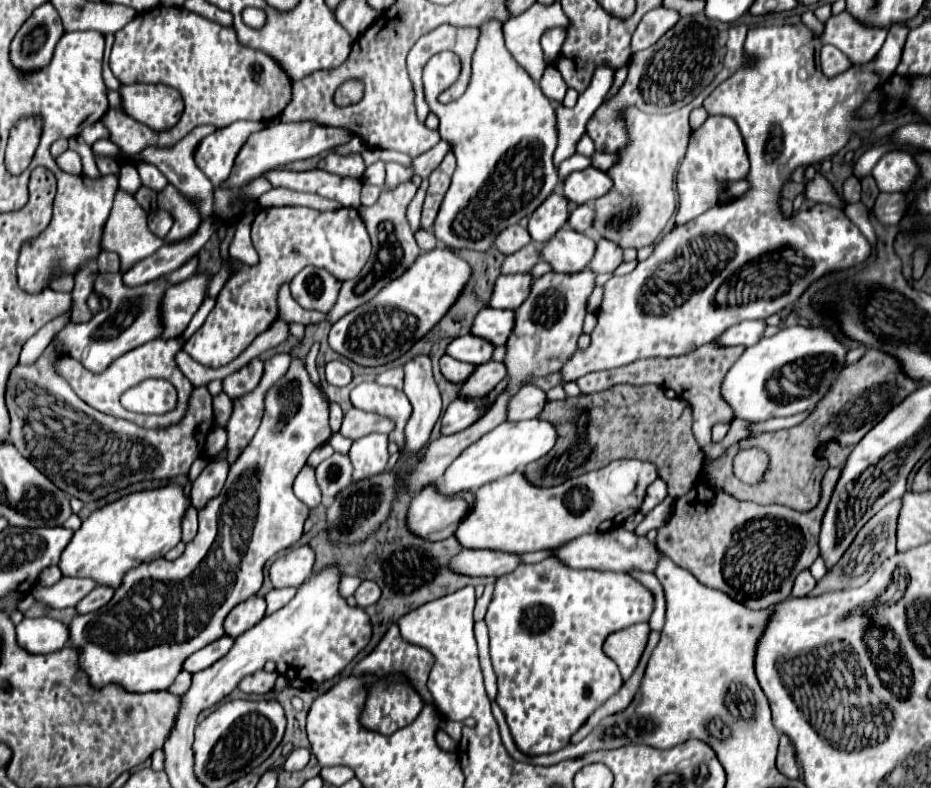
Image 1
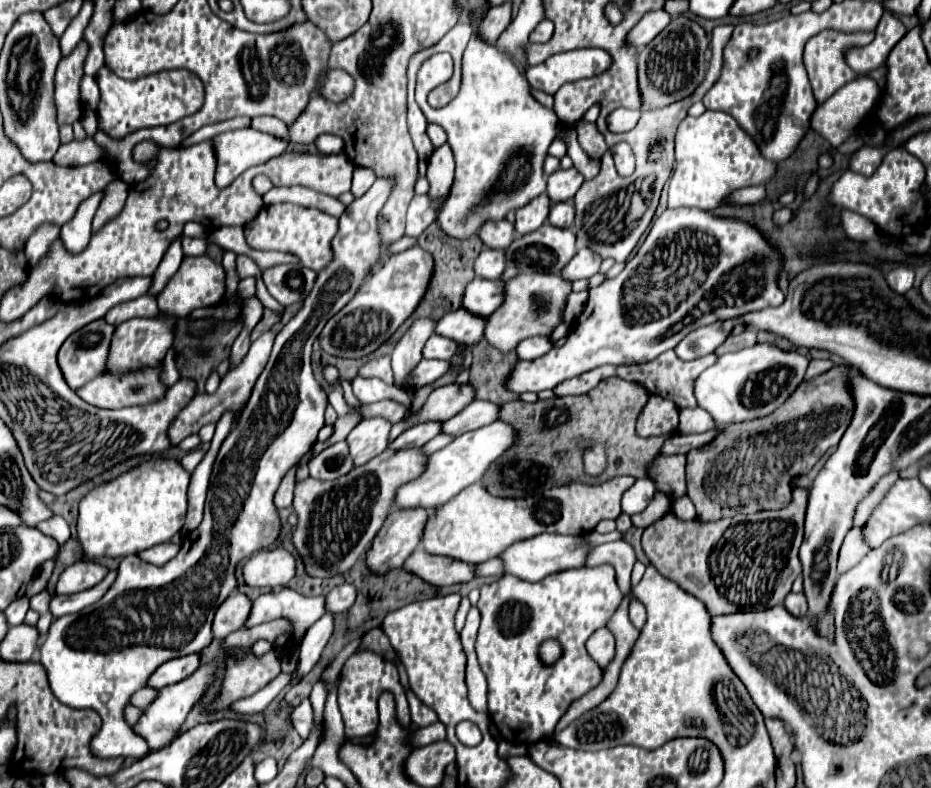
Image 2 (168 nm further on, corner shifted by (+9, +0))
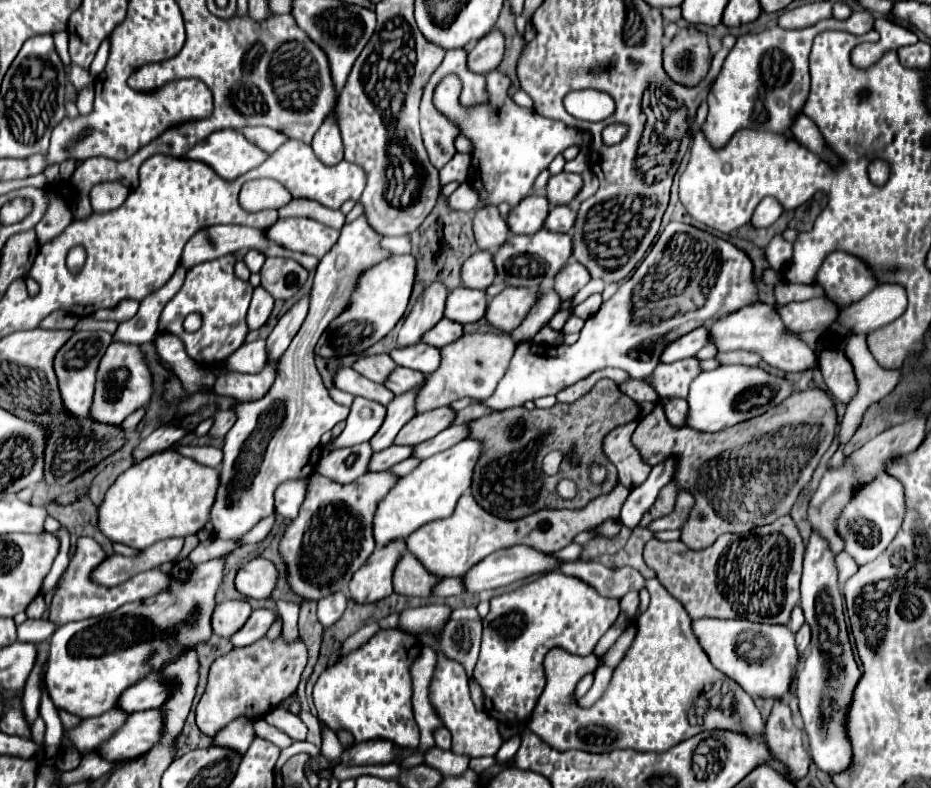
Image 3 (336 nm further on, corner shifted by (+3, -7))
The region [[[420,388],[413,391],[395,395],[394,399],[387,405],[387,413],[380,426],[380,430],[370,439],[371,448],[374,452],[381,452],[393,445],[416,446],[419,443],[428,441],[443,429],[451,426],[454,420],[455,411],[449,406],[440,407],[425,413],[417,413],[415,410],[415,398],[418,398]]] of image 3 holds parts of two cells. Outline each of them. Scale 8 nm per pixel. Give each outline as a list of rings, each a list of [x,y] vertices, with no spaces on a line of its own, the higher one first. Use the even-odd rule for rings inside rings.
[[[415,388],[413,391],[395,395],[394,399],[387,405],[384,422],[369,442],[374,452],[381,452],[392,446],[400,429],[417,415],[415,398],[418,398],[419,390],[420,388]]]
[[[449,406],[417,413],[397,433],[393,445],[416,446],[428,441],[443,429],[451,426],[454,416],[455,411]]]

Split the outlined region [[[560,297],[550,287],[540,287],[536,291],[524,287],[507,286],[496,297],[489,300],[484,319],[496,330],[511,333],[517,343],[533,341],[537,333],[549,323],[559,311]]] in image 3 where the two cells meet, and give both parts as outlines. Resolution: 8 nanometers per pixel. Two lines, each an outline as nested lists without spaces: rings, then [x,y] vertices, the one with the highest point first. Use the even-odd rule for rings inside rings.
[[[507,286],[489,300],[484,319],[496,330],[511,333],[526,317],[536,301],[535,291]]]
[[[551,286],[537,288],[535,294],[536,301],[534,305],[530,308],[520,325],[514,331],[511,331],[512,338],[517,343],[533,341],[535,335],[559,311],[561,300]]]

